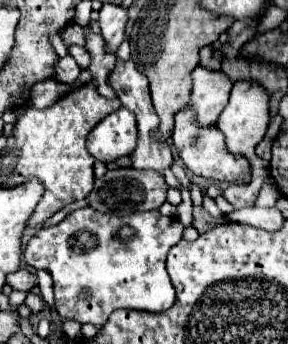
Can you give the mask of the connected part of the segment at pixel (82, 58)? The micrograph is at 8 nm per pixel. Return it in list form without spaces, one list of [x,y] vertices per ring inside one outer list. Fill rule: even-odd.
[[[70,46],[70,48],[68,48],[68,54],[78,62],[80,68],[88,68],[90,54],[86,52],[86,48],[82,48],[82,46]]]

